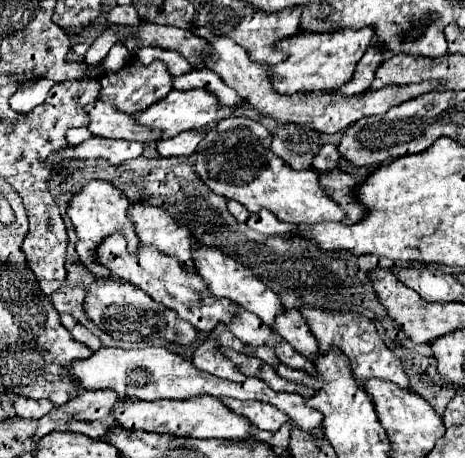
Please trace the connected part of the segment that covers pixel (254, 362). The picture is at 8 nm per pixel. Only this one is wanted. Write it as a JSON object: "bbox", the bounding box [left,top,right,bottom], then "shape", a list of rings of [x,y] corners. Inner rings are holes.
{"bbox":[226,352,312,398],"shape":[[[226,352],[226,356],[246,374],[246,376],[256,376],[256,378],[262,378],[264,382],[268,382],[268,386],[272,388],[272,390],[288,390],[288,392],[298,392],[298,394],[302,394],[304,398],[308,398],[310,394],[312,394],[312,390],[310,388],[306,388],[306,386],[302,386],[302,384],[296,384],[296,382],[288,382],[288,380],[284,380],[284,378],[280,378],[278,374],[276,374],[276,370],[270,366],[270,364],[266,364],[266,362],[262,362],[262,360],[258,360],[256,356],[252,356],[252,354],[238,354],[238,352]]]}

